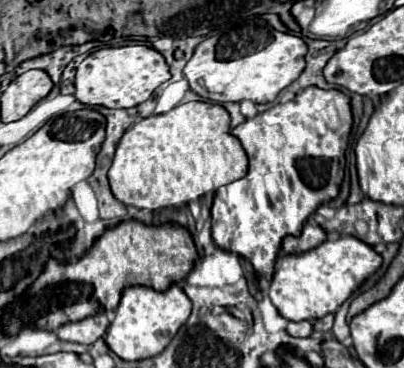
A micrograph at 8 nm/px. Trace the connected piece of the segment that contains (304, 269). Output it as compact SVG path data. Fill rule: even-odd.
M343 236L329 238L317 248L303 254L289 254L277 260L277 270L273 274L273 284L269 288L269 298L279 314L291 322L319 320L327 314L335 314L337 308L351 298L351 294L383 264L381 256L365 242Z

